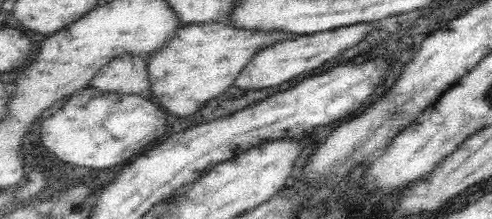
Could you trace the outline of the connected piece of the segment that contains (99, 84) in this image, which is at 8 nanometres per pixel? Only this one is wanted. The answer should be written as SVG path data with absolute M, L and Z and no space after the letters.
M125 53L109 61L107 65L94 74L87 87L103 93L119 93L123 95L143 95L149 91L149 72L147 57Z

